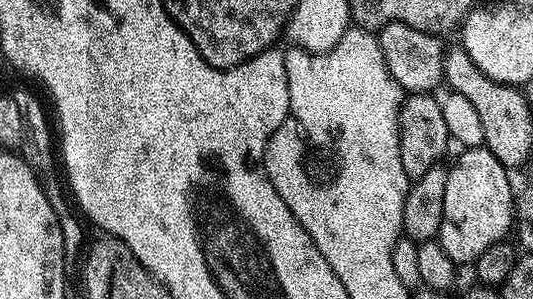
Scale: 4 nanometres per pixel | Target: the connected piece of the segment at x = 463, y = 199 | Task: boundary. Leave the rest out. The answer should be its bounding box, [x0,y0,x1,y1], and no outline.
[439,145,515,265]

